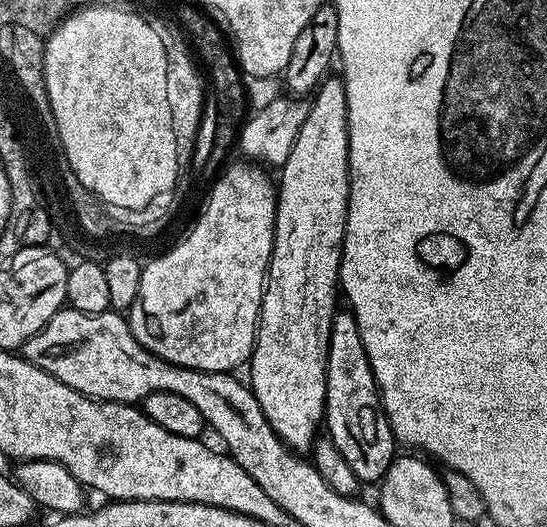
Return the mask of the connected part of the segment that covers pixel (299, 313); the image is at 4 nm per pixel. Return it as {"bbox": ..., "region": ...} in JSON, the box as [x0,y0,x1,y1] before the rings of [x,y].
{"bbox":[248,74,350,454],"region":[[[330,74],[318,85],[309,101],[310,109],[304,118],[304,126],[300,126],[300,134],[296,134],[296,142],[288,154],[288,158],[280,165],[282,181],[276,184],[276,203],[274,206],[274,252],[270,256],[270,267],[266,287],[262,294],[262,311],[258,318],[258,338],[254,346],[254,355],[248,361],[250,377],[248,383],[254,391],[254,397],[260,402],[260,410],[264,410],[264,418],[272,426],[275,434],[287,446],[299,454],[306,454],[314,447],[314,441],[320,432],[326,410],[326,359],[328,358],[328,342],[332,330],[332,318],[336,311],[338,296],[340,300],[340,281],[338,271],[342,265],[342,243],[346,233],[346,215],[350,201],[350,147],[348,146],[348,118],[346,117],[346,87],[341,75]]]}

